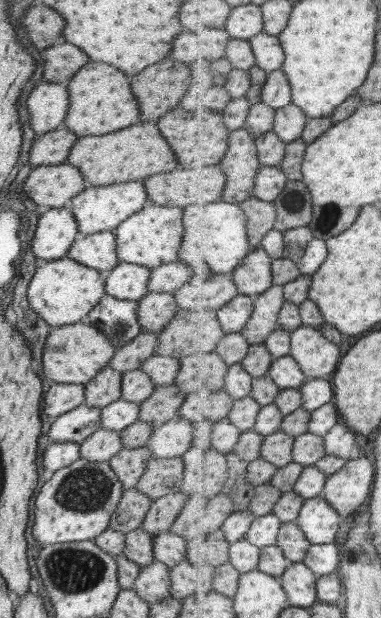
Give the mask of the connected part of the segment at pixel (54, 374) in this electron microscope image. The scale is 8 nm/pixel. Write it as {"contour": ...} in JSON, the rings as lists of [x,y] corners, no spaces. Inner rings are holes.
{"contour":[[[86,320],[71,325],[53,327],[43,347],[43,375],[57,384],[85,385],[107,367],[118,348],[98,328]]]}

